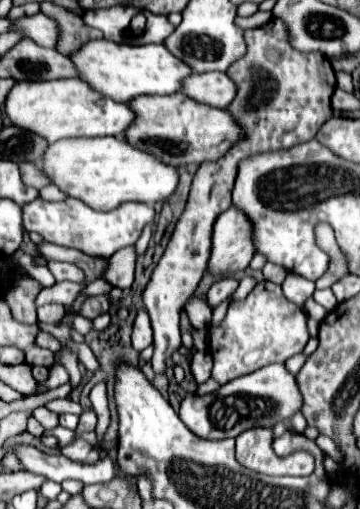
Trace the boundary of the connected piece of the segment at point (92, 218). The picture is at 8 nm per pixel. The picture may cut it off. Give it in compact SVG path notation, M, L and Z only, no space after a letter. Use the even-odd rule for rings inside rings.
M36 199L24 205L24 227L28 233L34 231L40 233L48 243L72 247L82 253L106 259L112 257L118 249L134 245L140 239L144 227L148 223L154 223L154 219L156 219L154 207L146 203L124 203L108 213L94 211L78 199L66 199L66 201Z

